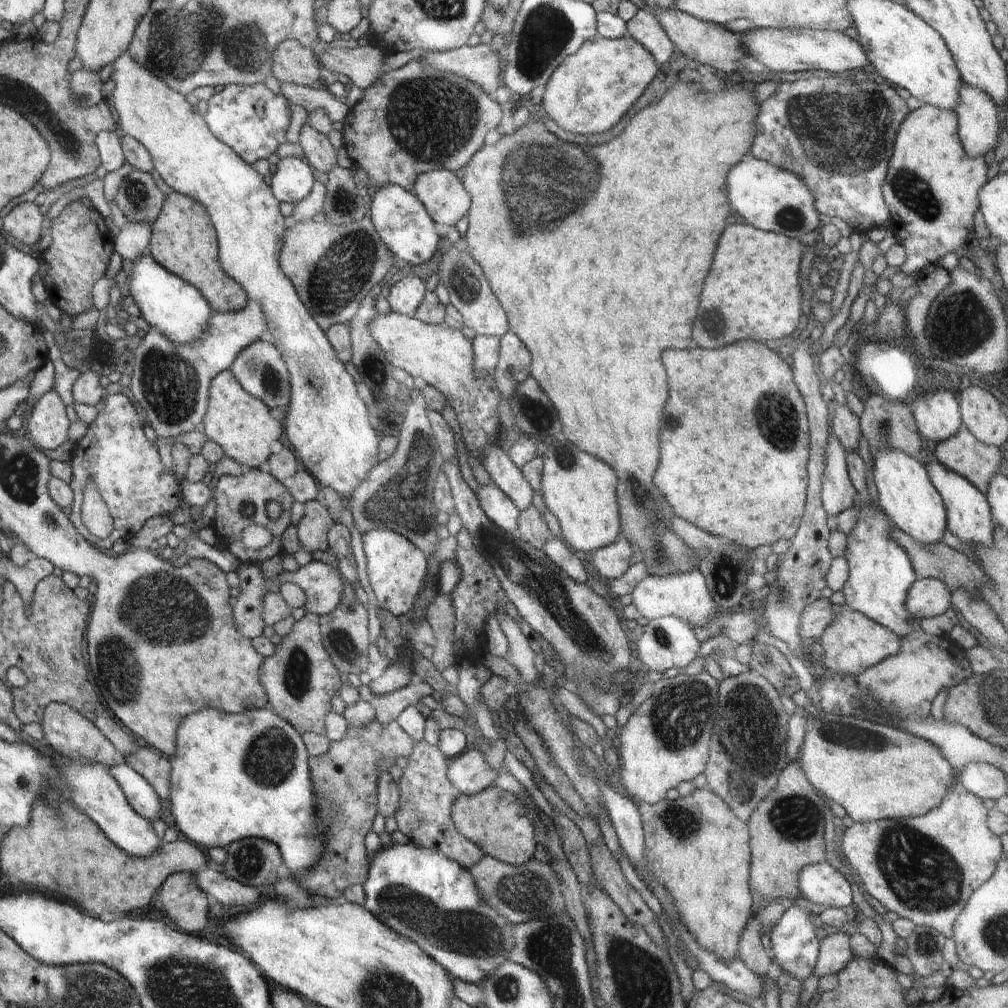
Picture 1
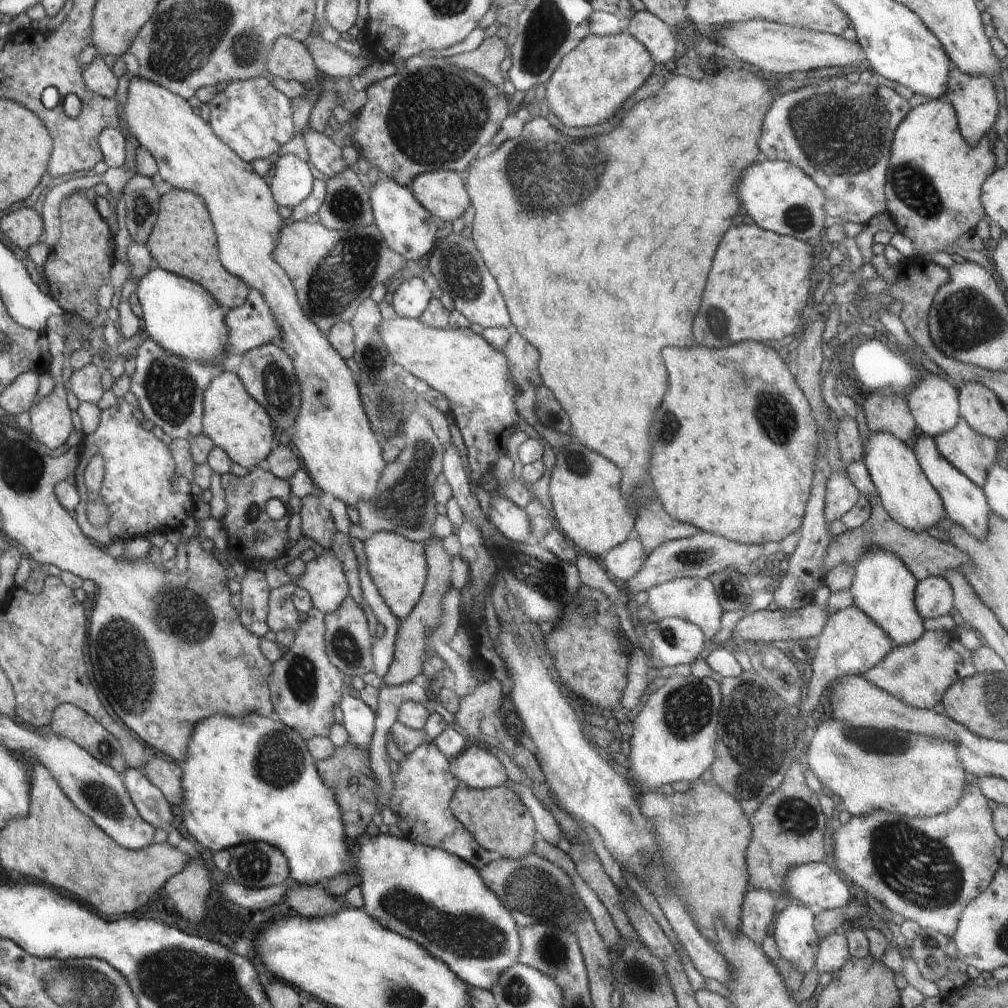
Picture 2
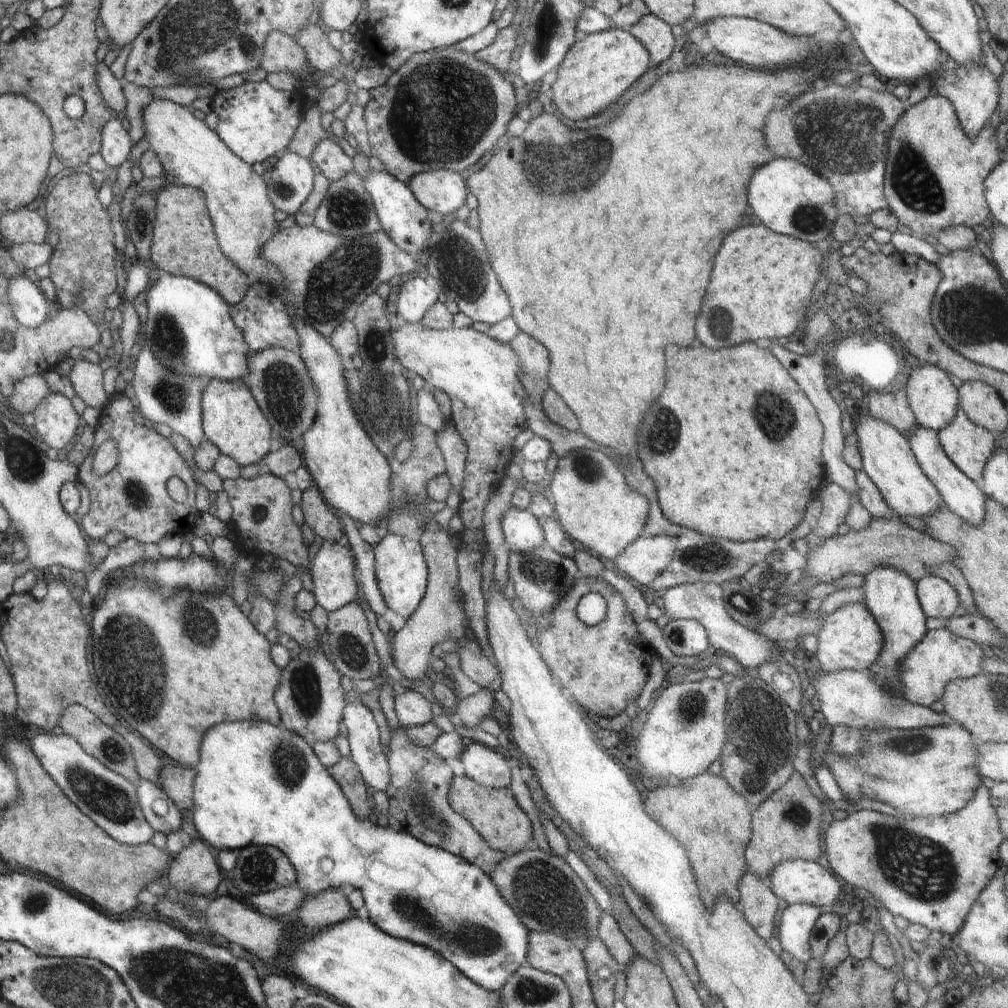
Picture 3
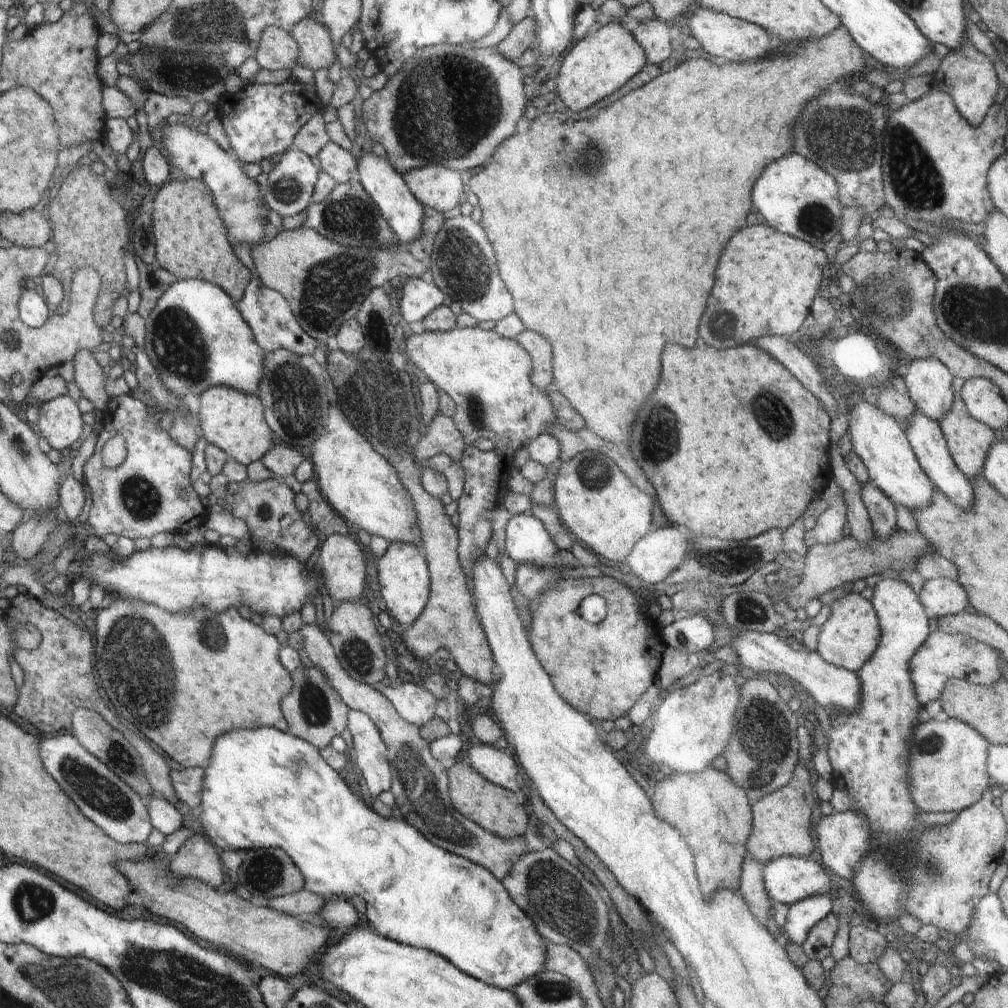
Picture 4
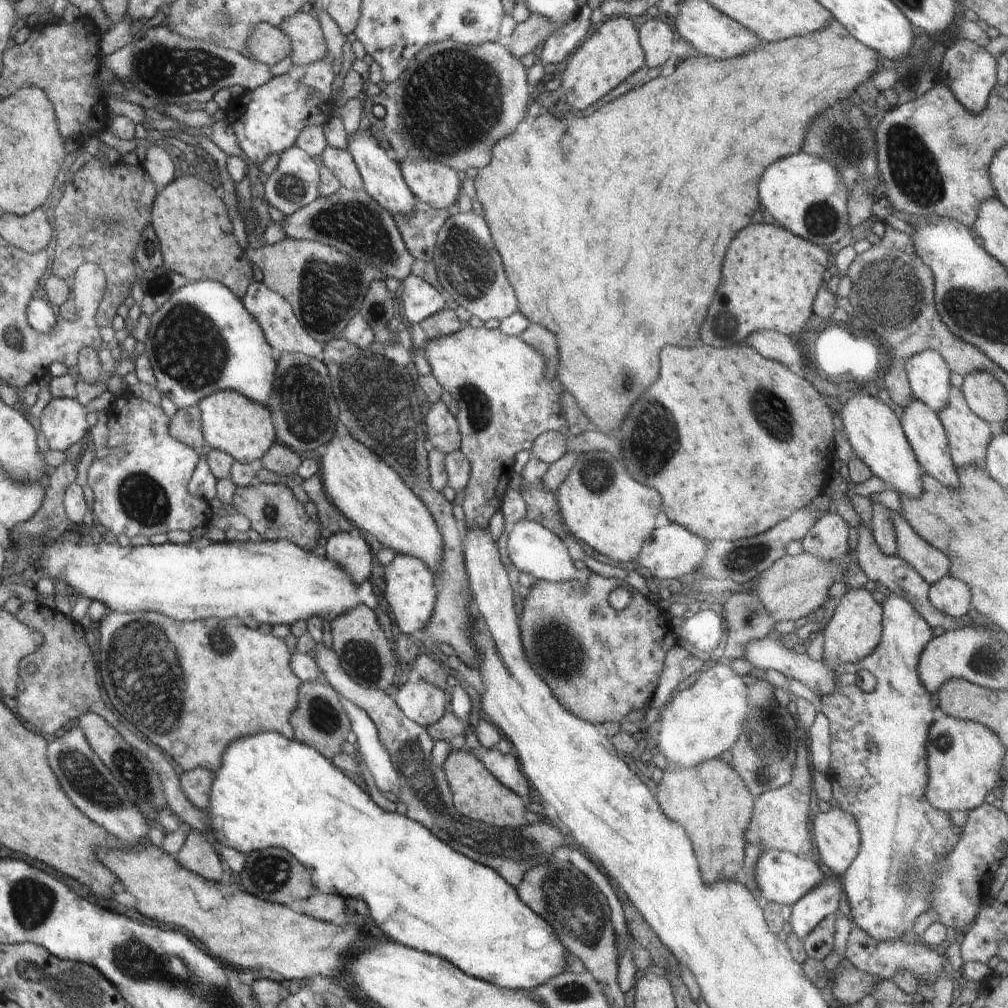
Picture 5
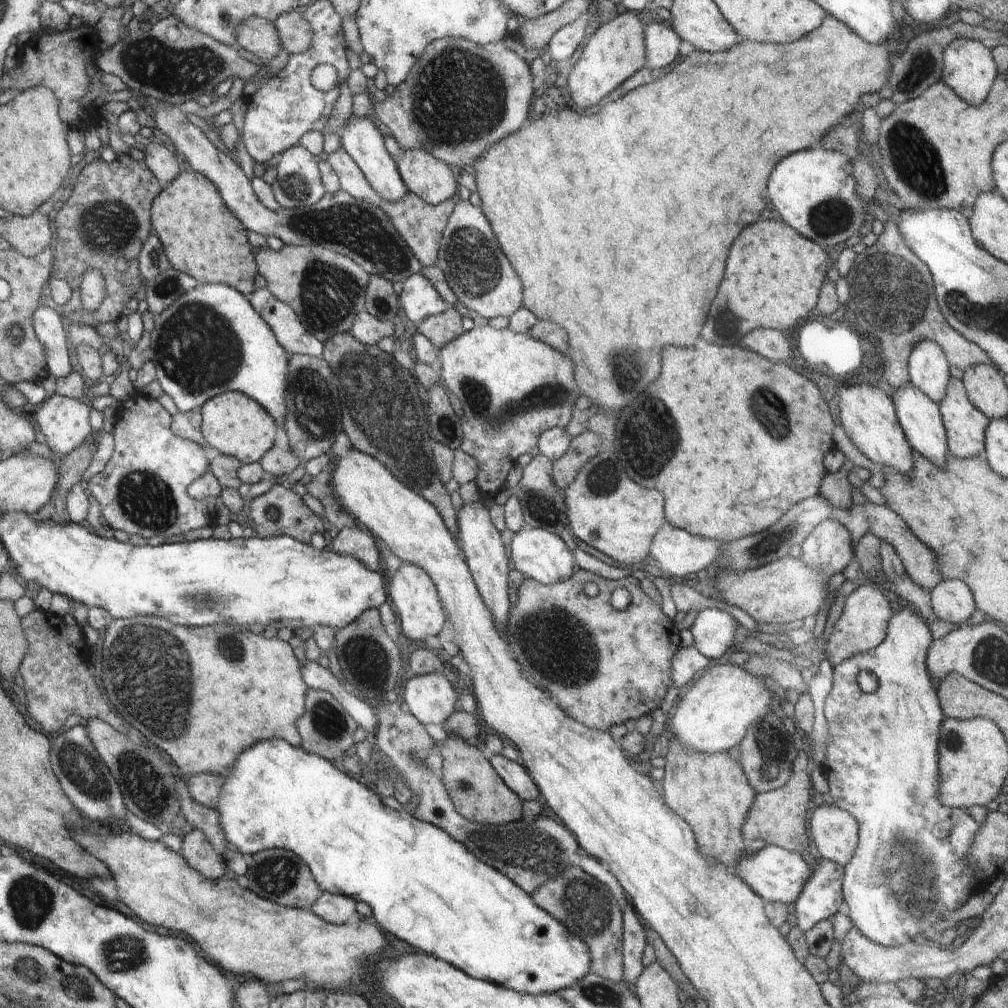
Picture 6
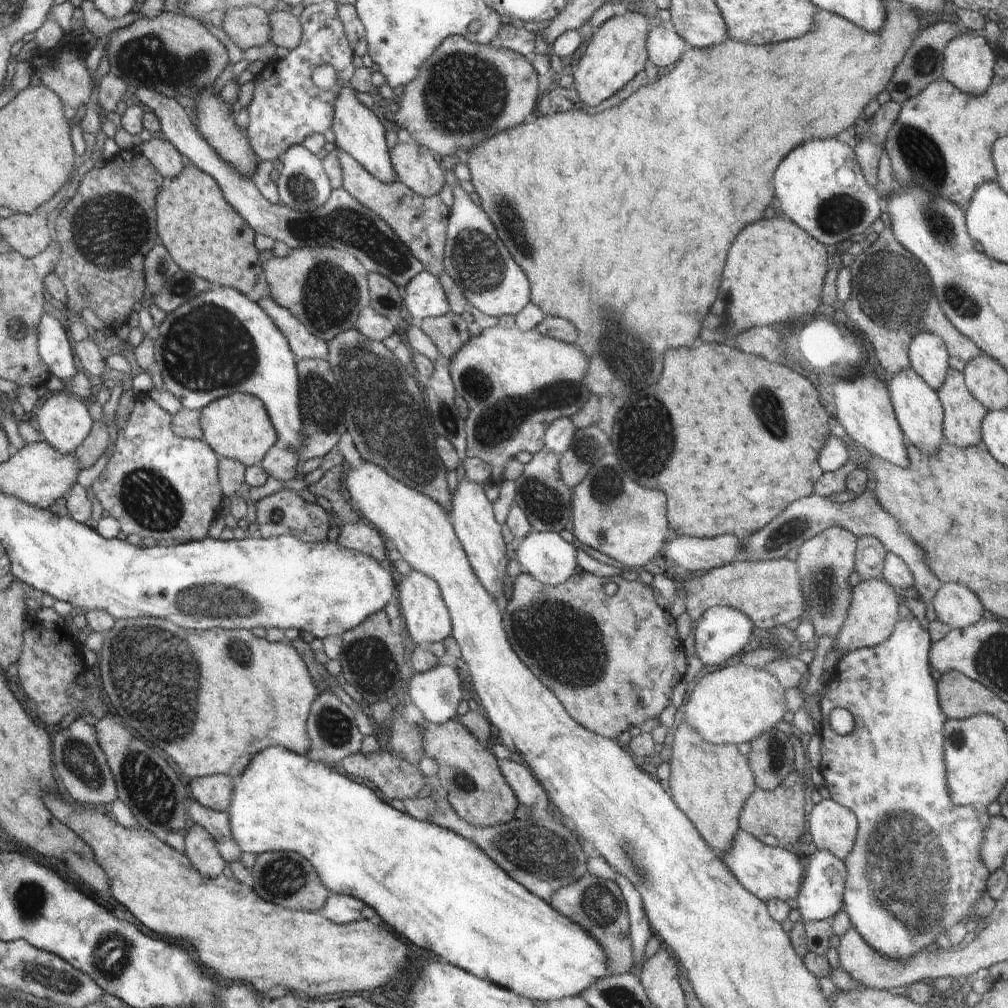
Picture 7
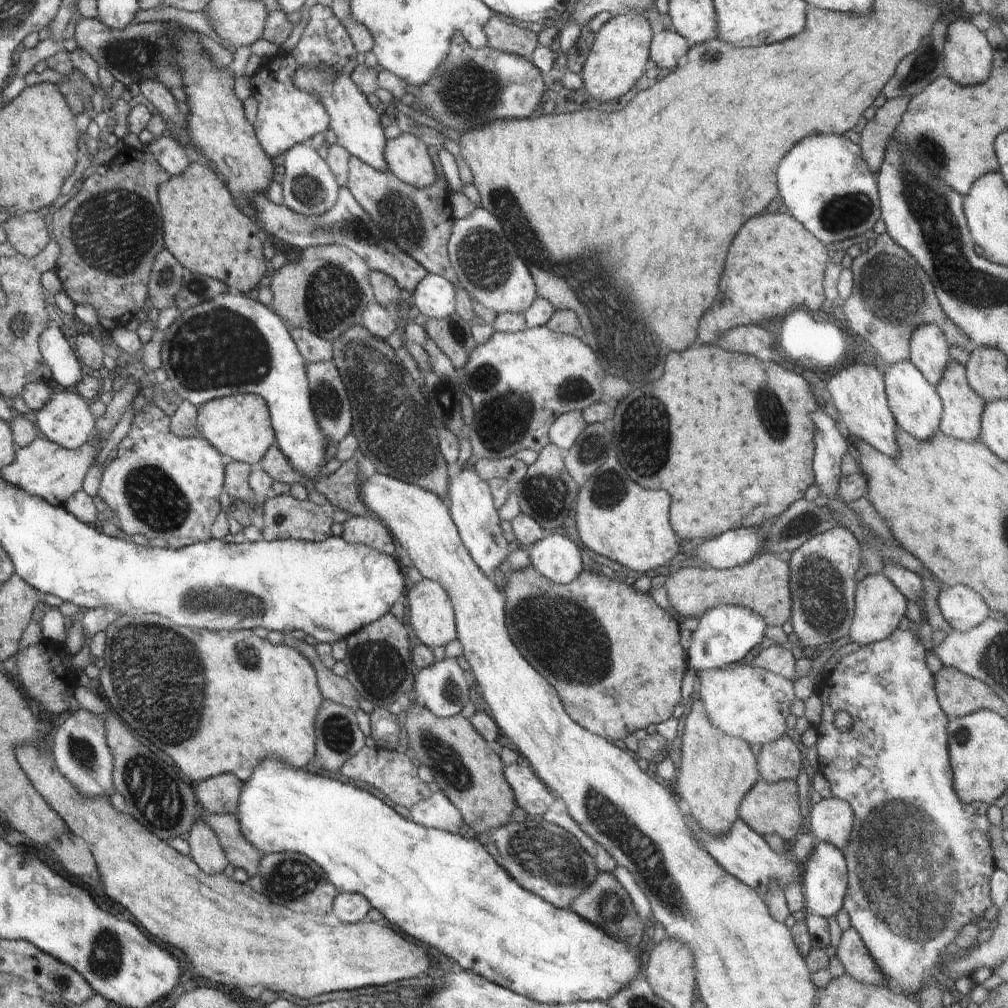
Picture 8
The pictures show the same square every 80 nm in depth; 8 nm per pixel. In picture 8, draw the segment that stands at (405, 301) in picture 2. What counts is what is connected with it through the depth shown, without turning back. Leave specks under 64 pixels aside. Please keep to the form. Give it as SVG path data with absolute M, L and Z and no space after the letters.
M428 273L412 292L409 303L414 304L424 316L434 317L435 319L445 319L453 313L456 314L457 290L453 282L450 282L445 276Z

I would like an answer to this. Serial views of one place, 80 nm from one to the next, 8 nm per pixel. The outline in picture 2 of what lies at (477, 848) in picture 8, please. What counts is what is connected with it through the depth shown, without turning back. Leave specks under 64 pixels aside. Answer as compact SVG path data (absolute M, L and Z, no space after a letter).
M251 714L248 717L230 718L230 716L222 715L216 718L208 718L208 722L204 722L204 726L196 726L191 735L189 743L189 754L187 760L182 764L185 800L181 807L181 812L184 815L184 822L188 826L189 832L194 836L204 847L209 847L210 850L221 851L222 849L231 849L238 845L243 845L245 842L262 841L267 842L270 846L275 846L278 850L283 851L287 857L290 866L290 876L297 882L298 885L306 885L314 887L315 885L326 885L328 881L339 877L343 873L356 873L359 876L364 904L363 908L367 911L380 926L391 930L397 935L412 939L419 943L437 959L442 959L447 963L448 967L467 982L469 987L483 988L491 990L496 986L497 981L504 972L518 963L520 963L521 954L521 929L516 922L516 918L508 910L506 906L497 897L496 893L485 883L481 877L479 870L468 864L458 855L449 853L448 851L437 849L436 847L426 846L414 842L413 839L406 837L396 837L394 835L379 833L376 836L362 835L351 844L351 840L346 836L345 820L341 806L337 801L337 794L333 788L326 786L326 783L320 778L316 760L312 758L306 746L306 740L302 737L299 731L295 731L292 727L286 726L275 717L263 717L262 715Z

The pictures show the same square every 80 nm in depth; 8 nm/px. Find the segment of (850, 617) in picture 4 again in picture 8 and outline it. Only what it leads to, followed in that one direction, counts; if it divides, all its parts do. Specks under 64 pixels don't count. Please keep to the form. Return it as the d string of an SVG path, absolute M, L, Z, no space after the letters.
M868 573L862 581L857 582L855 588L855 609L853 621L849 630L851 642L862 645L878 643L888 638L896 629L908 608L904 595L892 584L883 573Z

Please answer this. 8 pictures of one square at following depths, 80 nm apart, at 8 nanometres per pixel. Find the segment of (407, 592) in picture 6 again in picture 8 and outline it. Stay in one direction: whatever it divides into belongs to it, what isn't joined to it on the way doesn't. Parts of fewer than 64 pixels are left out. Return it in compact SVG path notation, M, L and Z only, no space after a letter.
M426 579L413 584L406 606L410 610L410 624L420 642L431 649L446 646L457 638L457 620L452 601L444 587Z

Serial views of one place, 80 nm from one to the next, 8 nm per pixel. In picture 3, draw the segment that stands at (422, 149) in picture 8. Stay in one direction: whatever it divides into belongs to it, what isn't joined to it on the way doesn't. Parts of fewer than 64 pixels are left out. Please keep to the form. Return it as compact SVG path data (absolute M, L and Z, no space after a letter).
M438 169L415 174L407 185L411 187L415 197L428 210L451 218L464 200L466 200L466 186L462 182L459 172Z

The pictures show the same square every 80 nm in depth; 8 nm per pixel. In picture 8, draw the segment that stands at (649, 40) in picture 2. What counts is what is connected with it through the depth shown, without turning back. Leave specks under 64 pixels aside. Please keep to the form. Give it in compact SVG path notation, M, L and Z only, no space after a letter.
M673 29L663 30L659 34L653 34L649 46L649 58L651 64L660 69L674 70L684 62L688 51L688 41L683 36Z

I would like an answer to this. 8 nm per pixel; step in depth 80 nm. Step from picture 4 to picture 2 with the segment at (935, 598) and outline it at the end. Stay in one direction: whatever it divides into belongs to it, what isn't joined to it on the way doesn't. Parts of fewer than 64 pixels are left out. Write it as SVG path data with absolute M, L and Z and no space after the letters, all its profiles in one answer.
M931 576L917 583L915 605L922 618L954 614L953 590L944 577Z

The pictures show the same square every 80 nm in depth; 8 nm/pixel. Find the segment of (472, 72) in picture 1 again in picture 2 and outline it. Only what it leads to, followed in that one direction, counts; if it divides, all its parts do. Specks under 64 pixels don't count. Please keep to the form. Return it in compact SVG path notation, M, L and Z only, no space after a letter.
M494 35L486 38L476 50L459 53L447 59L463 69L473 70L494 86L501 86L506 80L504 68L509 50L509 40L502 40Z

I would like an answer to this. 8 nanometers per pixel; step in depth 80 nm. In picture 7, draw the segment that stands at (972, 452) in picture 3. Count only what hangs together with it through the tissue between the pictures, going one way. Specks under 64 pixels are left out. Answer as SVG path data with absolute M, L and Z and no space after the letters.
M950 367L945 381L936 391L943 406L943 438L960 448L968 448L982 443L981 426L988 410L970 394L962 371Z

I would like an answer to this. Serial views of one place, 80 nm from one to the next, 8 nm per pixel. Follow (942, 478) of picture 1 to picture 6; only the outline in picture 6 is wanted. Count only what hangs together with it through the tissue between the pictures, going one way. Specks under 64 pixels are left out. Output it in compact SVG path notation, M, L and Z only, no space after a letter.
M904 383L891 392L895 413L911 448L927 458L937 467L944 466L949 453L945 426L937 402L934 402L920 387L914 383Z

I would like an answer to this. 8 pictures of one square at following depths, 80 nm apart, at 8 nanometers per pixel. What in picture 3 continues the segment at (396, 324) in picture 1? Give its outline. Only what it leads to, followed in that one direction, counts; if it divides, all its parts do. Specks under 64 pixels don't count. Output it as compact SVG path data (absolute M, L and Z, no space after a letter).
M399 322L391 330L395 346L395 356L400 367L409 376L421 376L426 386L443 390L451 400L453 427L467 442L465 476L461 490L459 516L466 531L483 536L483 516L488 500L503 481L504 470L512 458L512 442L526 428L526 408L531 400L519 379L519 358L510 343L501 343L490 338L488 333L476 331L473 327L452 327L449 329L429 329L422 324Z

